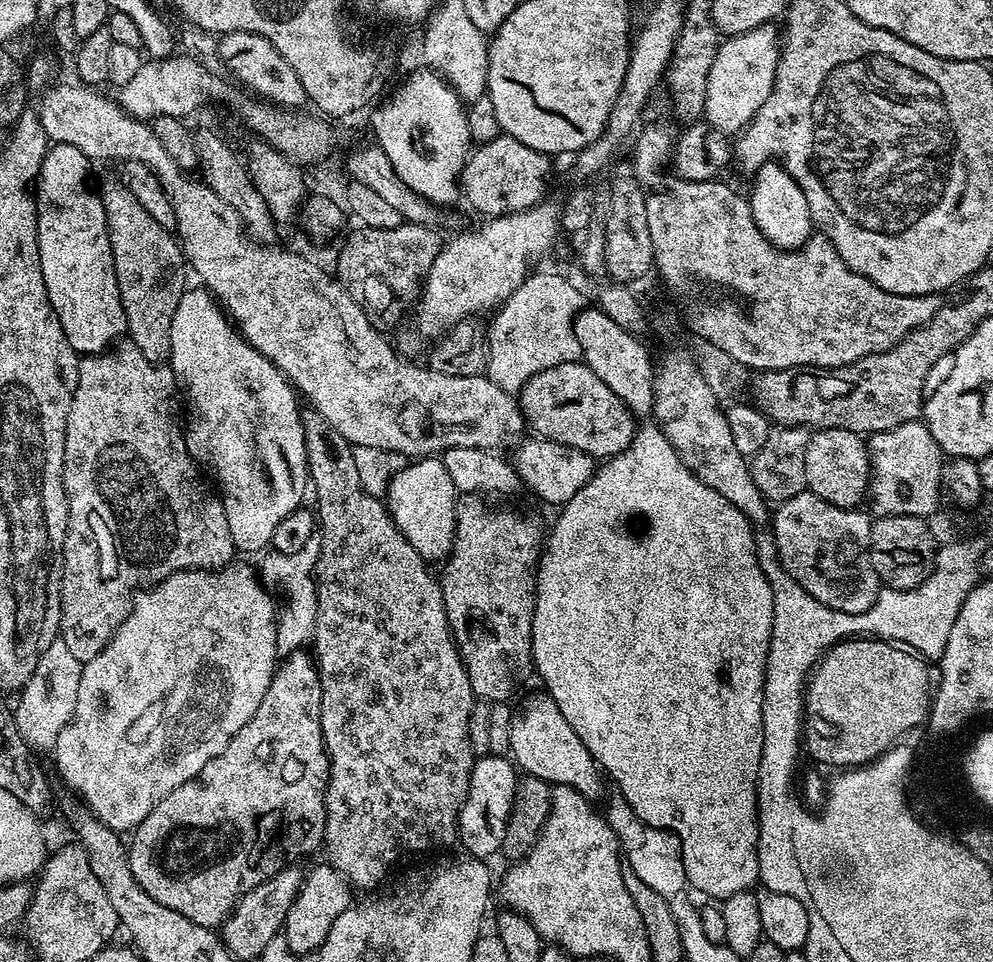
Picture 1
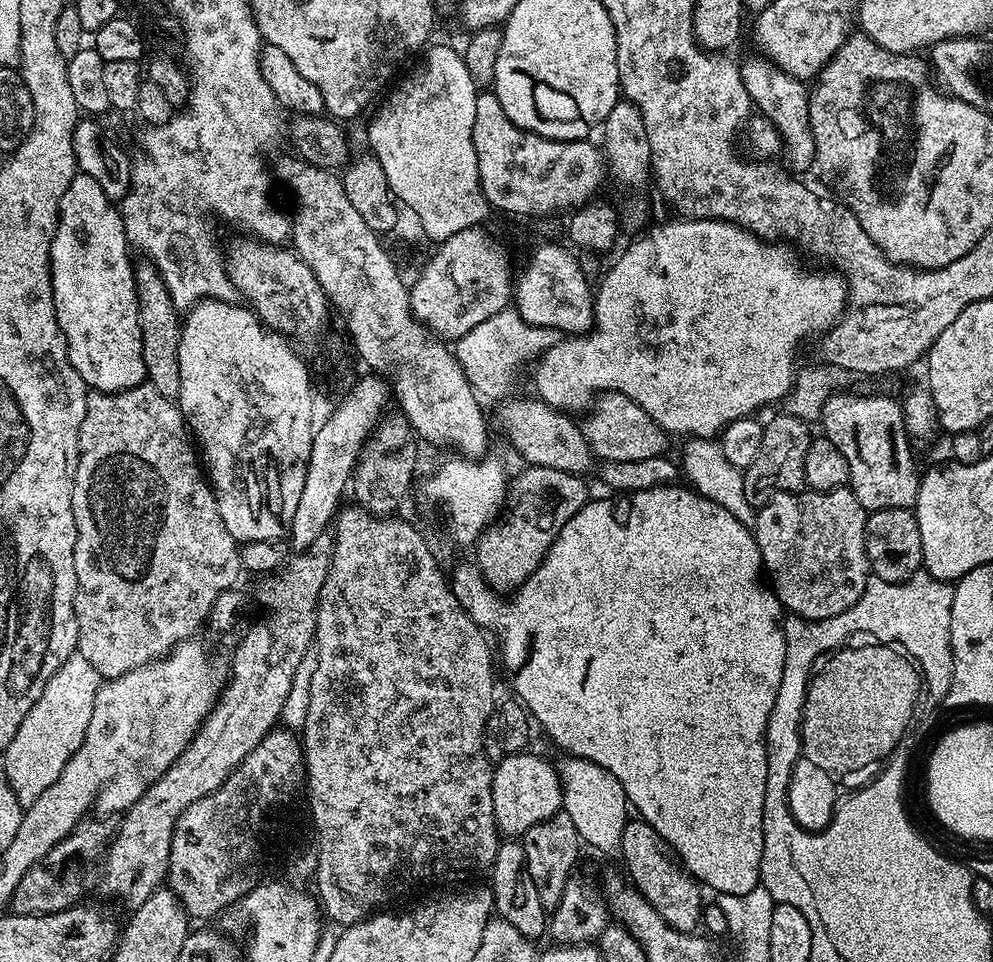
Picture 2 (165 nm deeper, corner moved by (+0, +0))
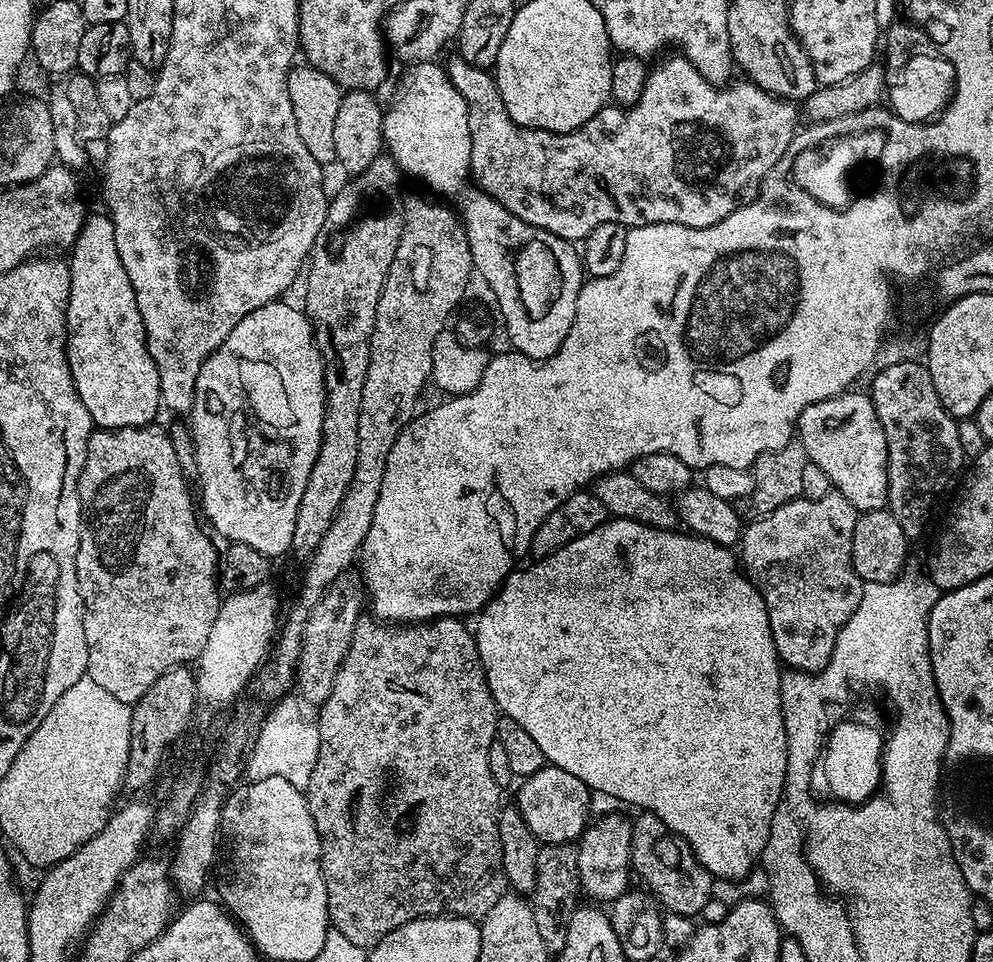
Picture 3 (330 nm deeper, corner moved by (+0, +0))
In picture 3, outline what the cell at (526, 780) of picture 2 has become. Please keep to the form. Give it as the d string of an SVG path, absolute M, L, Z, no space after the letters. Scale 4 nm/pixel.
M545 766L533 776L523 777L520 793L514 800L515 807L520 809L526 826L544 844L571 844L579 841L580 835L590 823L588 816L588 796L590 789L581 780L574 778L561 768Z

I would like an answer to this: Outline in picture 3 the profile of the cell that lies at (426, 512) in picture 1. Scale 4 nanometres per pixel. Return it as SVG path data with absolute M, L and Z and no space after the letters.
M609 518L602 526L590 530L590 534L582 534L582 538L574 538L558 551L532 563L536 564L513 570L505 578L499 592L479 613L480 621L474 624L484 677L497 709L514 718L518 726L526 726L551 767L574 774L593 793L605 792L628 804L637 804L637 809L654 813L689 844L700 865L712 877L743 881L764 855L774 810L784 789L786 726L780 697L782 665L776 654L766 602L762 602L760 589L744 575L737 553L727 544L684 530L655 528L641 520Z

